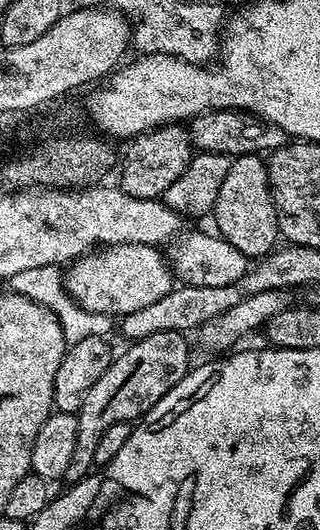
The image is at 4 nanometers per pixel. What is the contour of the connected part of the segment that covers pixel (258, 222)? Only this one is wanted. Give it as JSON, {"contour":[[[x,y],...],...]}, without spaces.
{"contour":[[[248,153],[230,160],[223,187],[219,187],[219,199],[215,199],[211,220],[217,224],[215,229],[219,236],[248,259],[263,258],[278,248],[277,212],[269,194],[269,167],[264,156]]]}

